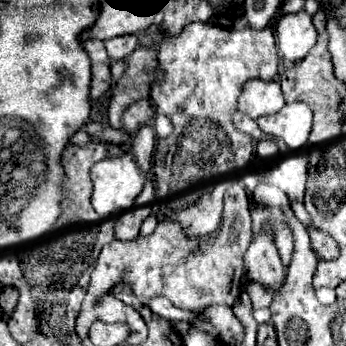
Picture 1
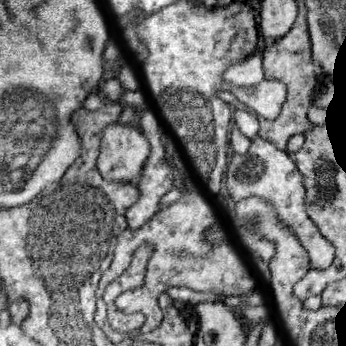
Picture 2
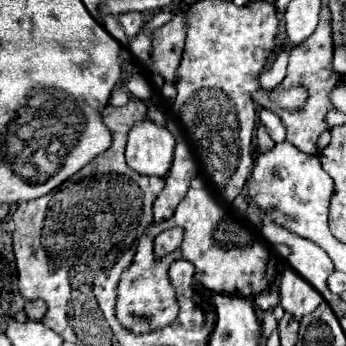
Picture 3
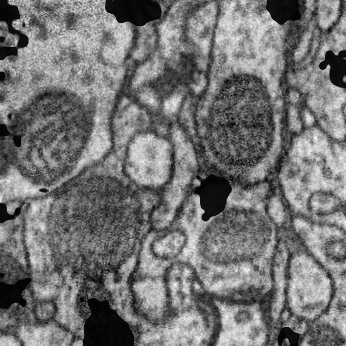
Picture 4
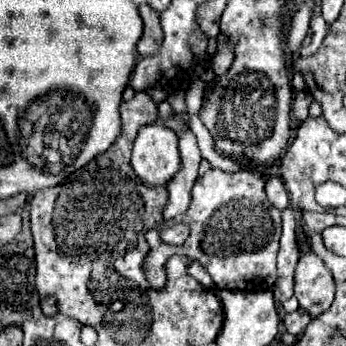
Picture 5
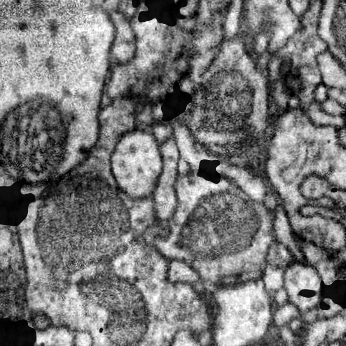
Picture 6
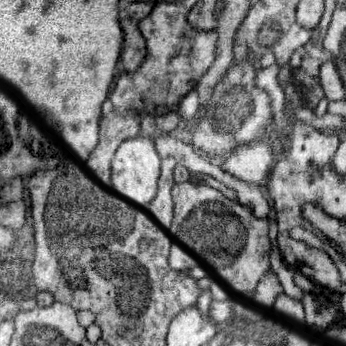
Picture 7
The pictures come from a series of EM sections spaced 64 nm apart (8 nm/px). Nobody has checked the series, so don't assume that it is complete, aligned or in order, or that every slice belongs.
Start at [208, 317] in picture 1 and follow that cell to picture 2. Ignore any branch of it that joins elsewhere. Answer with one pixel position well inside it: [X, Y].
[254, 314]

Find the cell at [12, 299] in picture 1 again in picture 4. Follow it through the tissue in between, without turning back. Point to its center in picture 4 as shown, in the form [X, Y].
[45, 311]

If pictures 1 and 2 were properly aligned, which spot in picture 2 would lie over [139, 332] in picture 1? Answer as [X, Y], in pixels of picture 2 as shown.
[153, 320]

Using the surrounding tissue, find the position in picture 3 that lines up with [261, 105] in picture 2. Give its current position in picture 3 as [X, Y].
[287, 106]

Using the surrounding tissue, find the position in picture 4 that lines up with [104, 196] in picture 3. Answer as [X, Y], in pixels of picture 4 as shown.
[105, 201]

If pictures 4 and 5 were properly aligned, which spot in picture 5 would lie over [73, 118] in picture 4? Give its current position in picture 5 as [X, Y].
[77, 109]

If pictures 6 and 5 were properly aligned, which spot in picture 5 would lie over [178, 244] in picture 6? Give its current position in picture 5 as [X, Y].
[193, 244]

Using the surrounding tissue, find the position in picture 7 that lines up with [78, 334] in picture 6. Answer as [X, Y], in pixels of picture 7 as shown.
[80, 310]

